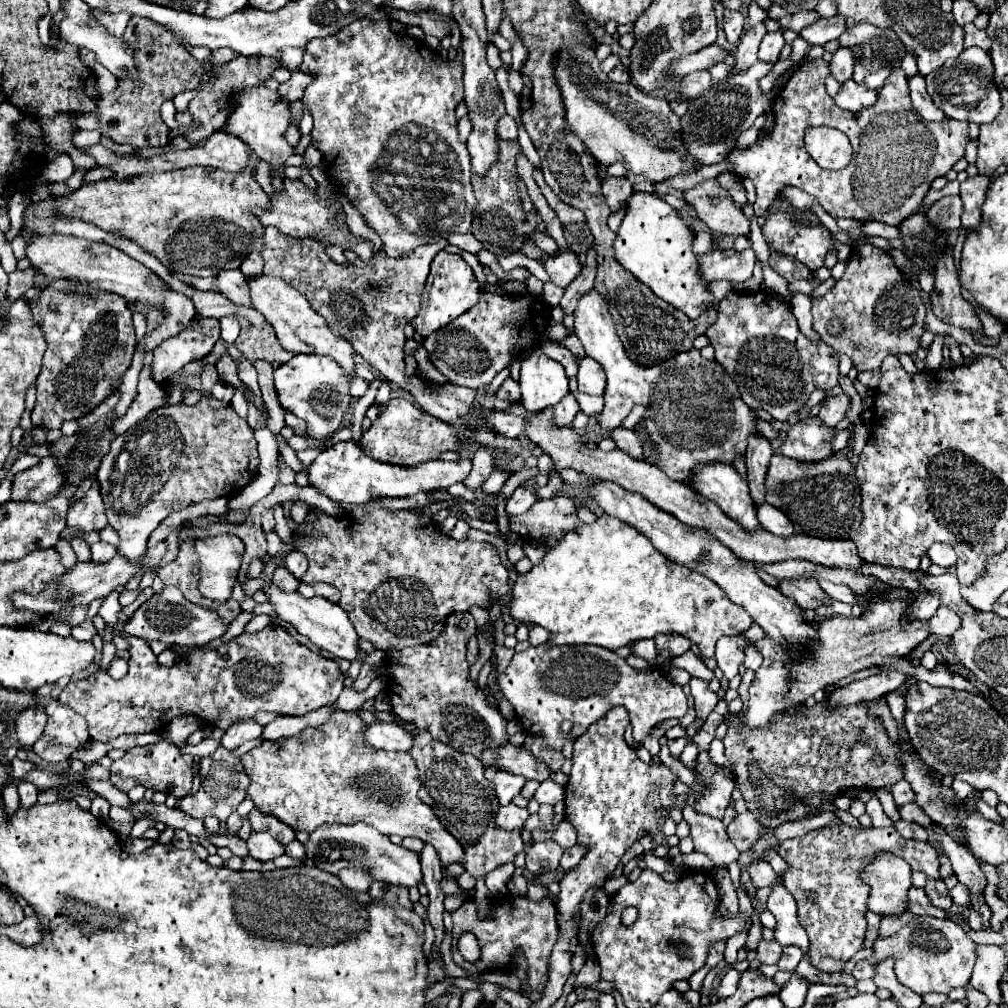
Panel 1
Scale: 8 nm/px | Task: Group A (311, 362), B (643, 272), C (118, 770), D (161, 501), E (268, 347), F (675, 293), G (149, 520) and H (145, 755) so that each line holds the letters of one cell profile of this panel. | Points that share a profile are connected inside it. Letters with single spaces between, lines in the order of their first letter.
A
B F
C H
D G
E

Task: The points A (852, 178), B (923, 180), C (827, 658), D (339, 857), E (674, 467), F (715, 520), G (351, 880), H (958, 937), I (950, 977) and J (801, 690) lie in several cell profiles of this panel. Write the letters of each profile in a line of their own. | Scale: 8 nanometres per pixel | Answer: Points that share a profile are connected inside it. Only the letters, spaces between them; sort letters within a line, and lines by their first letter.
A B
C J
D
E
F
G
H I

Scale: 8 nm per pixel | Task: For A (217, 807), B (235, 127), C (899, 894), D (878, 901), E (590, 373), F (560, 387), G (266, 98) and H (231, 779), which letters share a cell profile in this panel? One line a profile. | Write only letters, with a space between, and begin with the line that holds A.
A H
B G
C D
E
F

